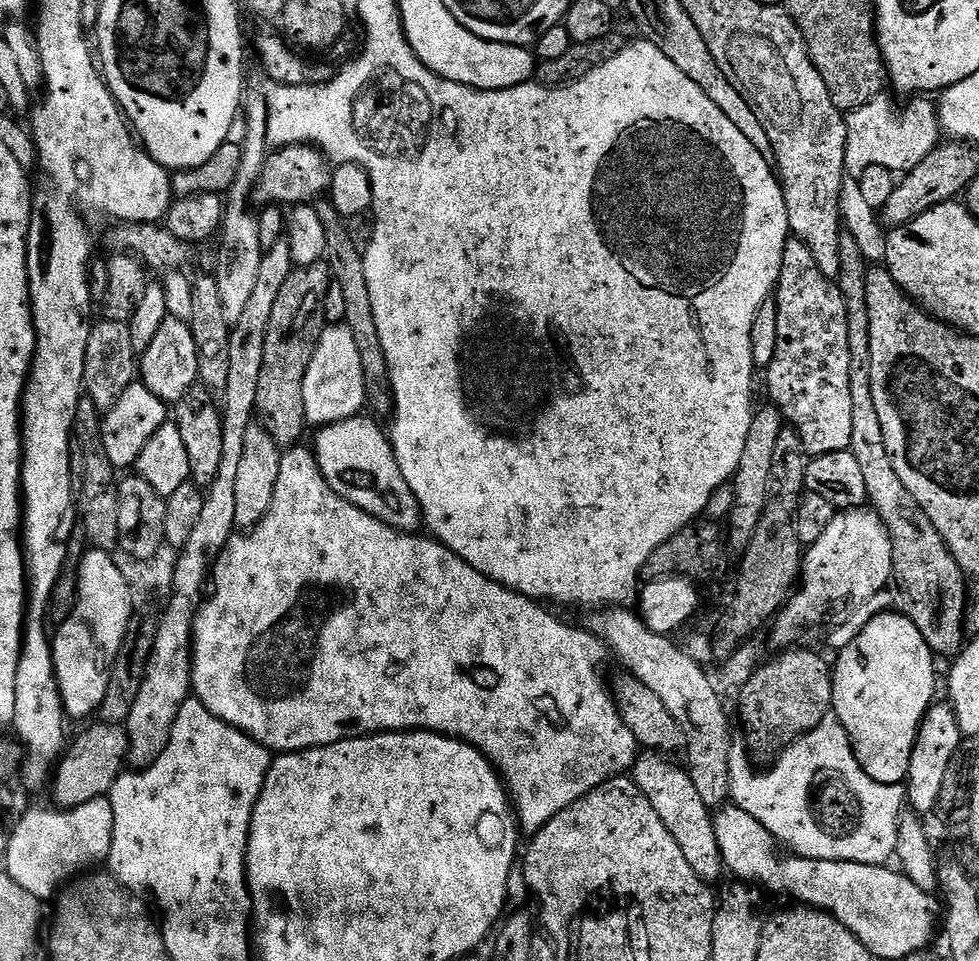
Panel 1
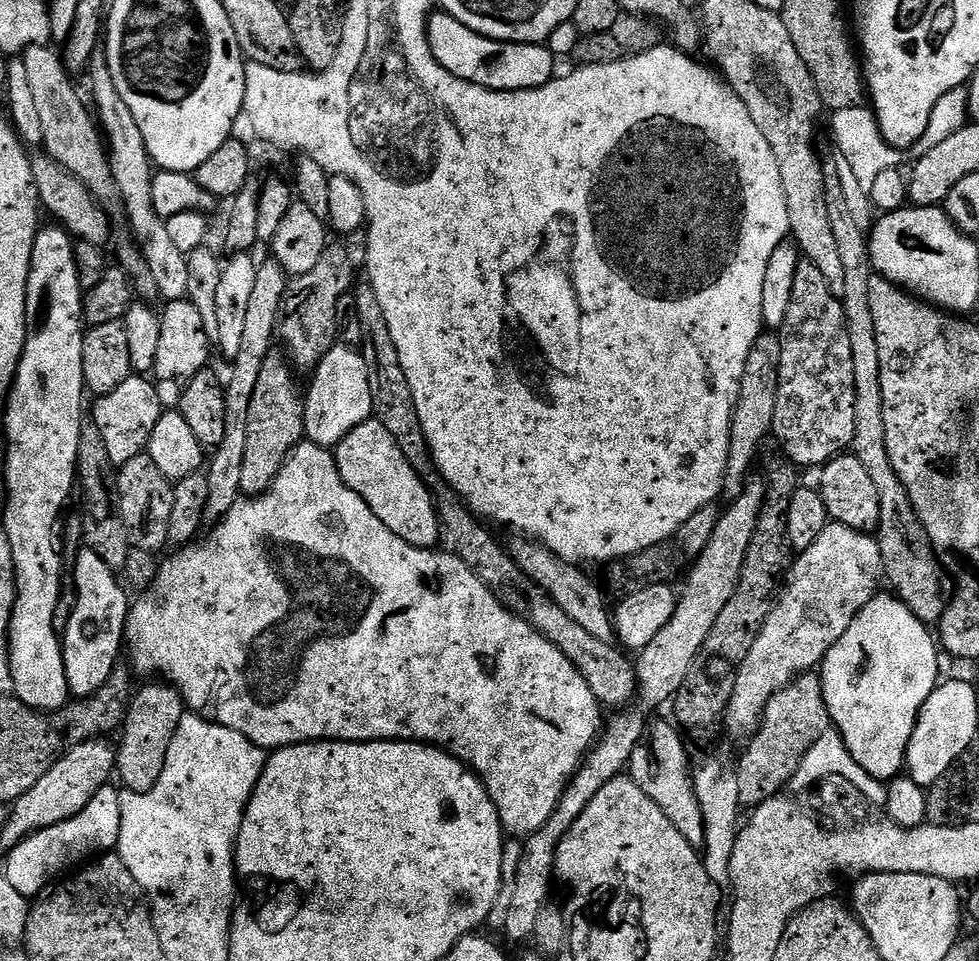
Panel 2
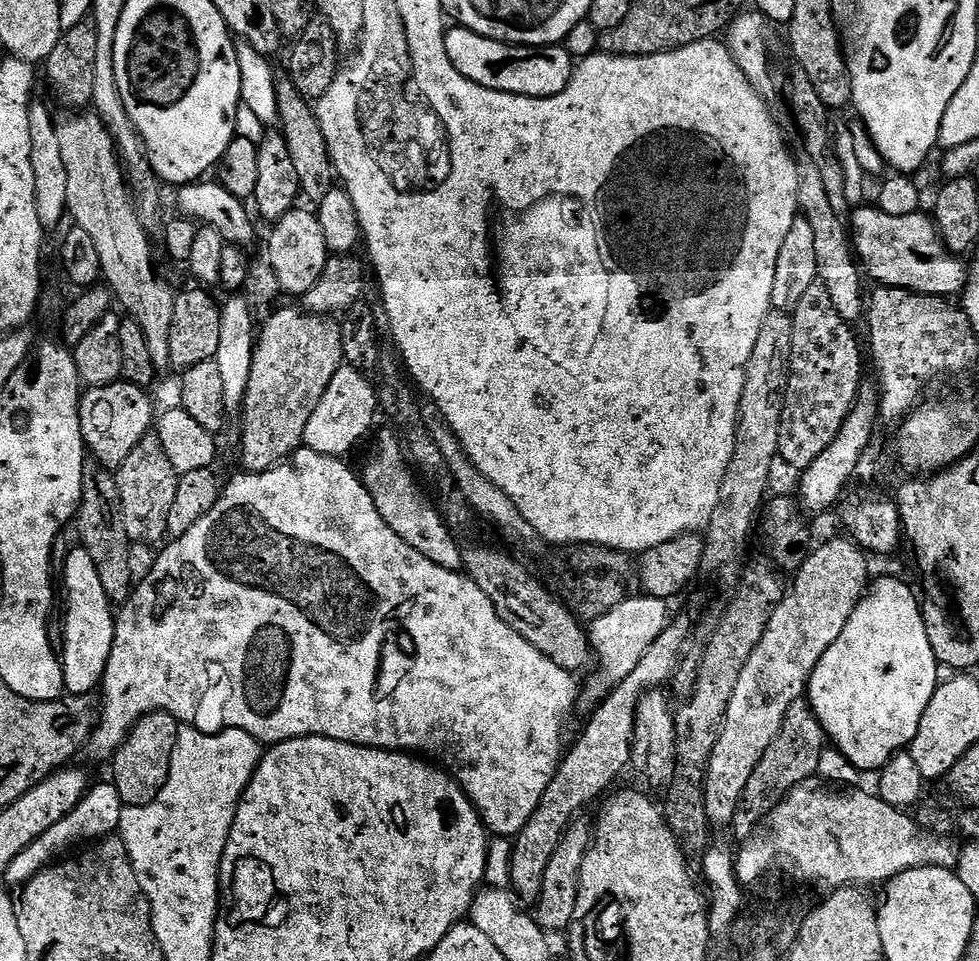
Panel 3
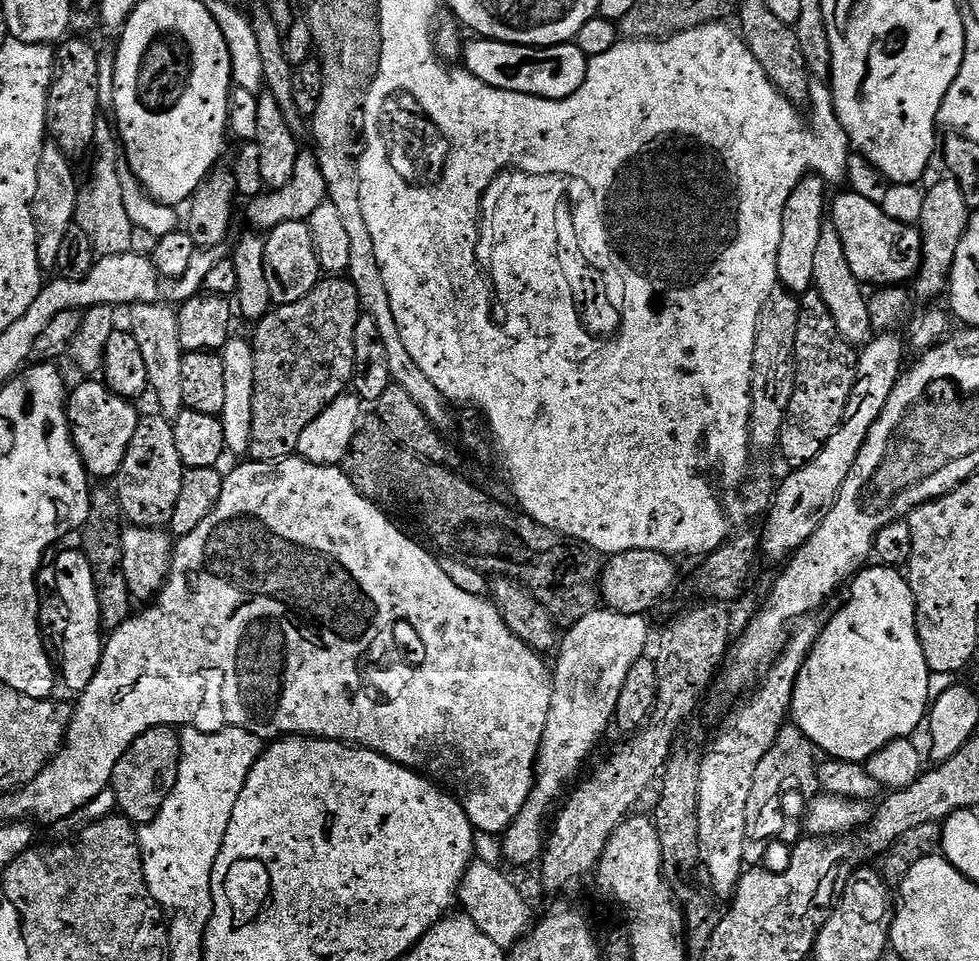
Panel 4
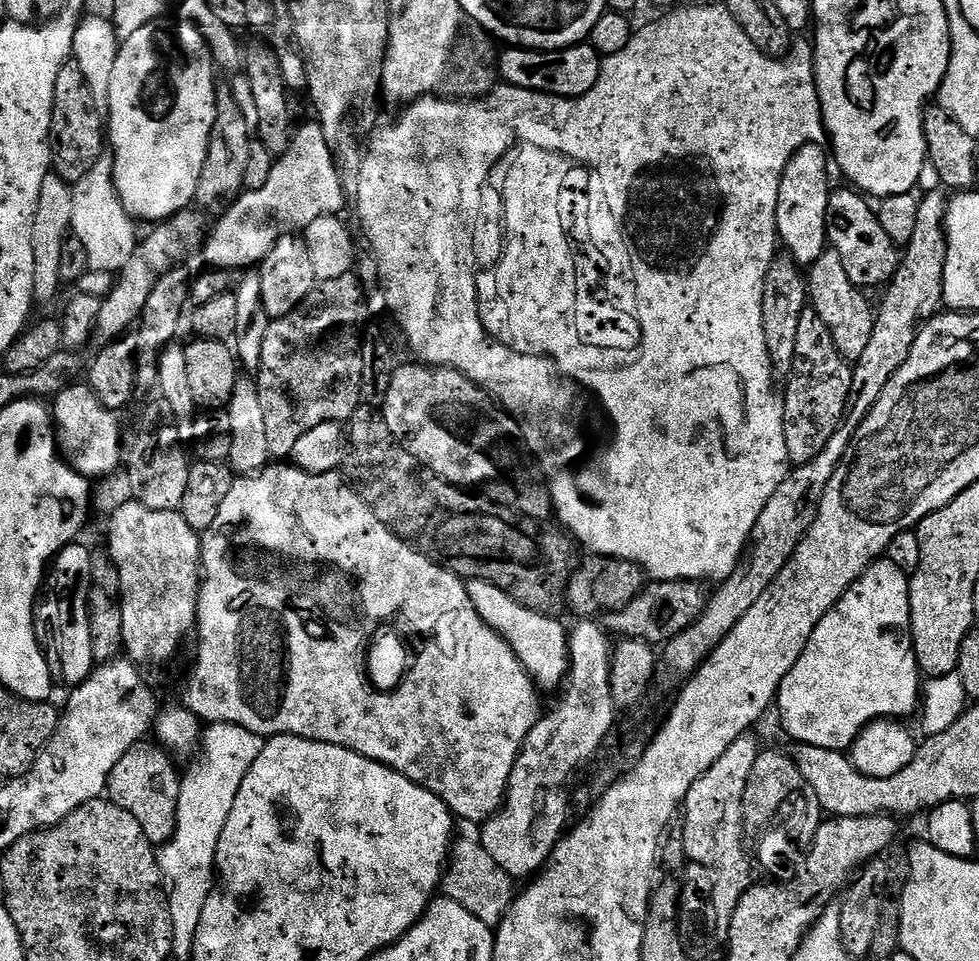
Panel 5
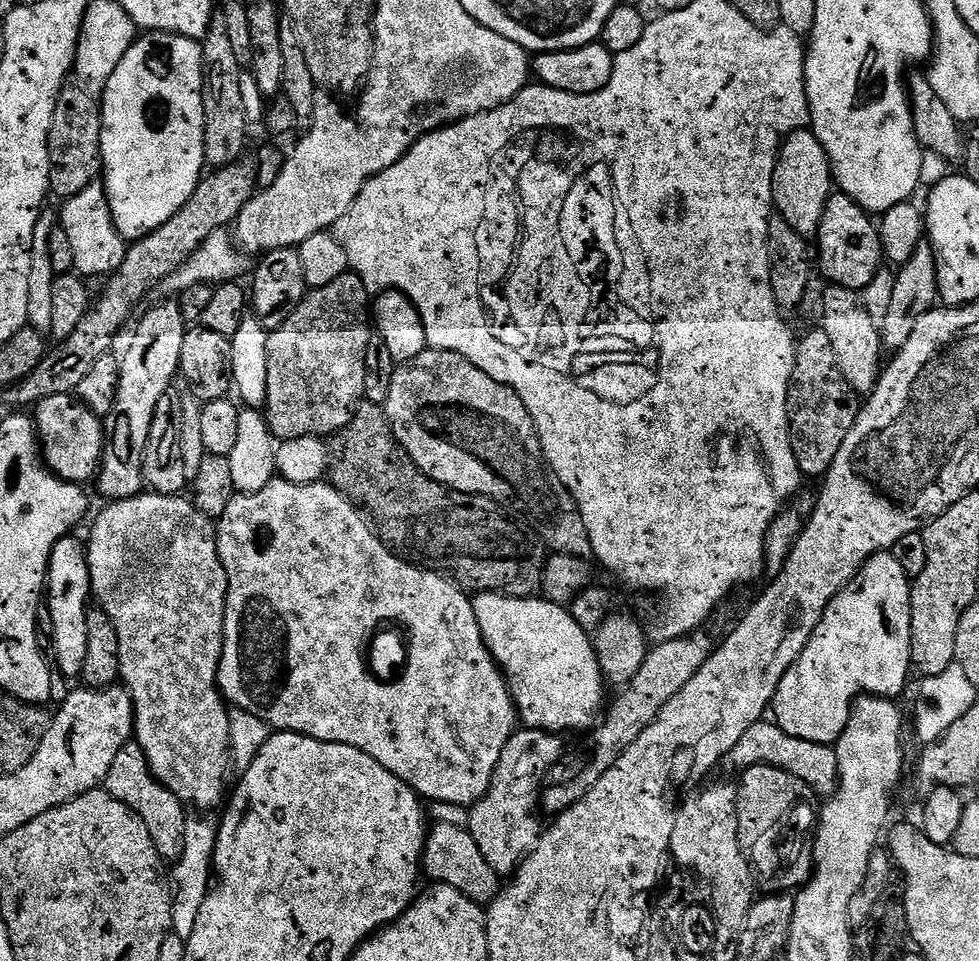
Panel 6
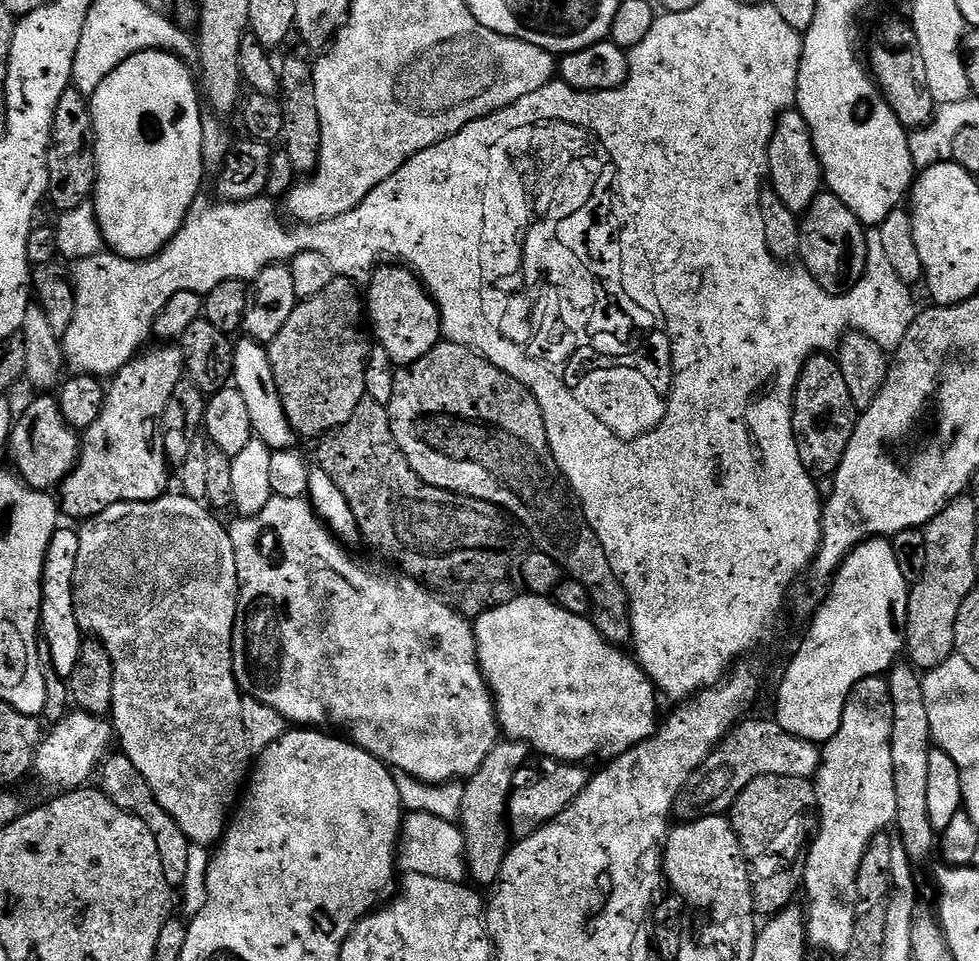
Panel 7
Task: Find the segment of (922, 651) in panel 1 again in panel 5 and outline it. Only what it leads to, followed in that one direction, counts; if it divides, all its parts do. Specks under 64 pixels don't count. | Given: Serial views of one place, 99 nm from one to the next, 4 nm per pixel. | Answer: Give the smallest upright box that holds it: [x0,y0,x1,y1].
[775,558,922,752]

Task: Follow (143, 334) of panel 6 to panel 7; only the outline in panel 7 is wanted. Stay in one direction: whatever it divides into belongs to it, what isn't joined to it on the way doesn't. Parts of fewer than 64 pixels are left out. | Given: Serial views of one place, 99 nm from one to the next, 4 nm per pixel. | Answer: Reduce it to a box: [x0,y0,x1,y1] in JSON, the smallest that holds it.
[58,347,186,522]

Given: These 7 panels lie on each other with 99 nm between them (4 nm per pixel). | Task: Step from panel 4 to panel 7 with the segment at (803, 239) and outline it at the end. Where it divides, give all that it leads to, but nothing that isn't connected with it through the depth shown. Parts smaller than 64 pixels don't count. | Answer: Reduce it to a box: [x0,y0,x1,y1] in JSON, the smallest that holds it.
[767,110,822,214]

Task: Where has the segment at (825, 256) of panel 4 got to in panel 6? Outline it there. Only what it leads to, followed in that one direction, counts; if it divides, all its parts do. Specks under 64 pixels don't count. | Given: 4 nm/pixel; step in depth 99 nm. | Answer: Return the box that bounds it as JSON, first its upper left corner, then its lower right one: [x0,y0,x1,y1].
[819,286,885,398]

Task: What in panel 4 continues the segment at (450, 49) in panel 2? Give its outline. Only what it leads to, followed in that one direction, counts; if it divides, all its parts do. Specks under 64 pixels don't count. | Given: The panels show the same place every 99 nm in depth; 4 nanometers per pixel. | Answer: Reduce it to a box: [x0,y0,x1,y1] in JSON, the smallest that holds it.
[462,38,589,100]

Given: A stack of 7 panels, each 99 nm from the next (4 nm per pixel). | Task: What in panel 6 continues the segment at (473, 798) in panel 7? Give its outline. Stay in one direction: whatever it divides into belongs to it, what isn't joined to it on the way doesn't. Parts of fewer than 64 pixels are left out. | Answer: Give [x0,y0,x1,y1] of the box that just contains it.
[468,732,566,878]

